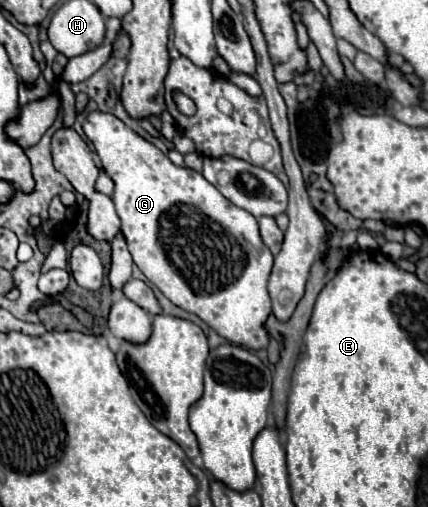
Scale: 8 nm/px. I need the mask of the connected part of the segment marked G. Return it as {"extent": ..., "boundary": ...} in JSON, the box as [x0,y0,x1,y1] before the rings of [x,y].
{"extent":[83,111,273,349],"boundary":[[[93,111],[87,115],[83,131],[95,145],[105,173],[115,183],[113,201],[121,219],[121,233],[125,235],[131,257],[143,275],[171,303],[201,317],[217,331],[217,335],[247,349],[265,349],[269,335],[263,323],[271,313],[267,279],[273,267],[273,255],[263,247],[257,219],[249,211],[227,201],[199,171],[175,165],[151,141],[137,135],[115,115]]]}

